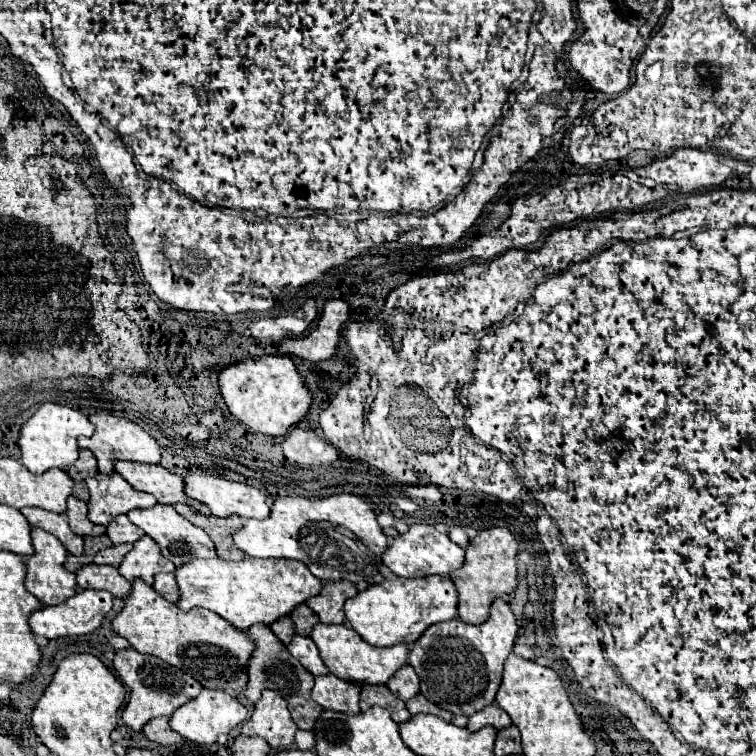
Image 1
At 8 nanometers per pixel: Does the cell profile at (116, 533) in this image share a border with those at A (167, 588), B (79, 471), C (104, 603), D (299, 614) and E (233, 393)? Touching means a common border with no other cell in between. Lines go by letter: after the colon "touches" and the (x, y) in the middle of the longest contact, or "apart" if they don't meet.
A: apart
B: apart
C: apart
D: apart
E: apart

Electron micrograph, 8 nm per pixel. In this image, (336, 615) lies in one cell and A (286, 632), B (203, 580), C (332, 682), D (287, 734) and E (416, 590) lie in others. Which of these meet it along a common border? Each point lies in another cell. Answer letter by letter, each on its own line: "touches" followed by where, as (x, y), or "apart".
A: apart
B: touches (315, 594)
C: apart
D: apart
E: touches (343, 606)

